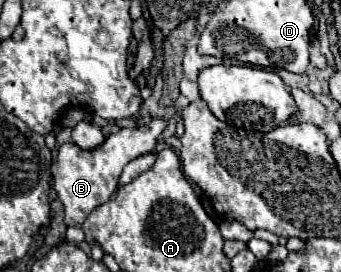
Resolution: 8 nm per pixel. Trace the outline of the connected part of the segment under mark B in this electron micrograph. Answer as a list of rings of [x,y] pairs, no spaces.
[[[153,118],[149,124],[139,128],[121,128],[117,134],[107,136],[105,142],[93,150],[81,150],[73,142],[61,144],[57,150],[57,160],[51,164],[51,174],[53,188],[65,206],[65,224],[81,226],[97,206],[107,202],[117,190],[117,182],[125,164],[141,154],[153,152],[157,138],[165,130],[165,126],[167,124],[163,118]]]

